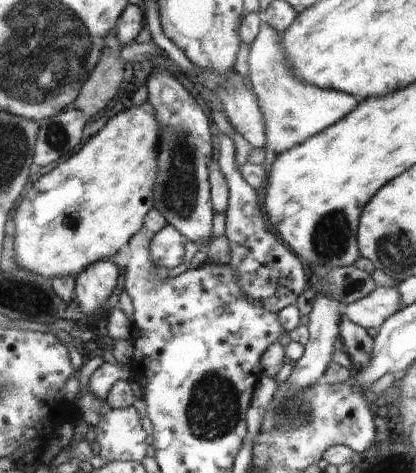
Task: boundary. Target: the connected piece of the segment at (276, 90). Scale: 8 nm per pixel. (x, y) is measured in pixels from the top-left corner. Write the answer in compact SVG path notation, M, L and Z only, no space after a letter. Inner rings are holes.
M264 22L260 23L259 33L250 45L247 61L250 73L248 78L249 84L255 92L264 122L266 123L265 135L267 143L264 148L266 166L274 163L284 151L290 151L291 148L306 143L311 136L318 135L319 132L326 131L328 127L338 123L340 119L350 114L360 101L350 93L333 88L324 88L301 79L293 71L293 62L287 57L287 52L281 43L280 32Z

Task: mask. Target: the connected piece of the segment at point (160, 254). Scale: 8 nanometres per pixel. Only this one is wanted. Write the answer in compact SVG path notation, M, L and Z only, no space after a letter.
M166 225L157 232L149 244L152 262L156 267L164 266L168 270L176 268L184 260L186 237L172 225Z

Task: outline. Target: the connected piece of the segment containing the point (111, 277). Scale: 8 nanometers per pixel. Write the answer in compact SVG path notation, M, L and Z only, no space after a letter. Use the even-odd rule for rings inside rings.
M98 260L80 275L75 276L75 296L84 314L98 314L106 298L118 284L118 268L112 260Z

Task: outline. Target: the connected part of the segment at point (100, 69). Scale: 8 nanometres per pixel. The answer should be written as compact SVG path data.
M117 32L107 36L107 50L103 51L100 62L91 72L90 78L76 99L75 108L90 120L97 112L103 111L112 102L123 81L123 64L119 52L122 45L118 42Z

